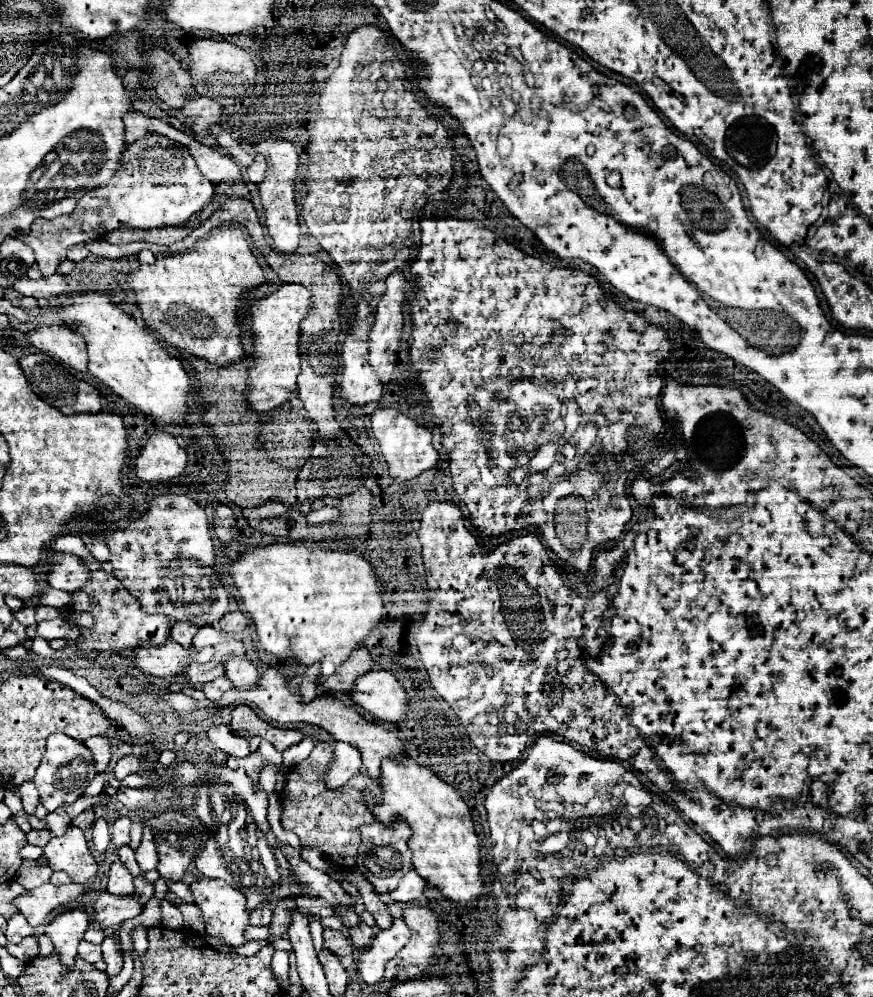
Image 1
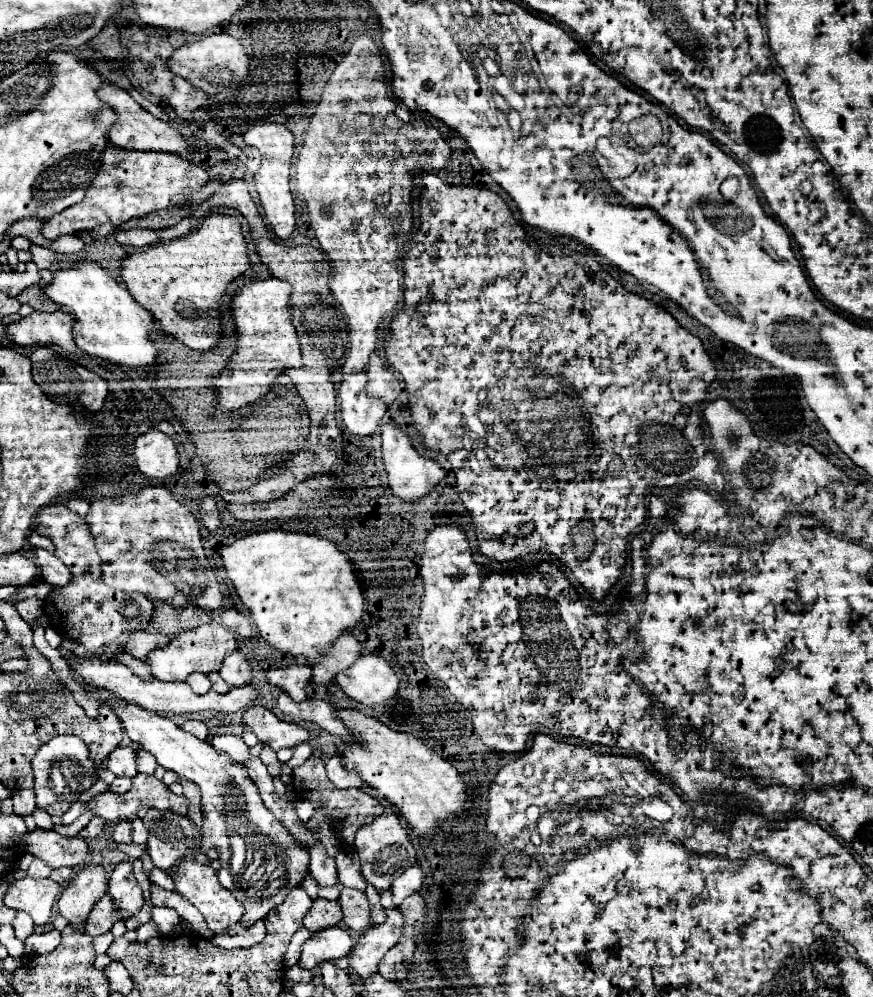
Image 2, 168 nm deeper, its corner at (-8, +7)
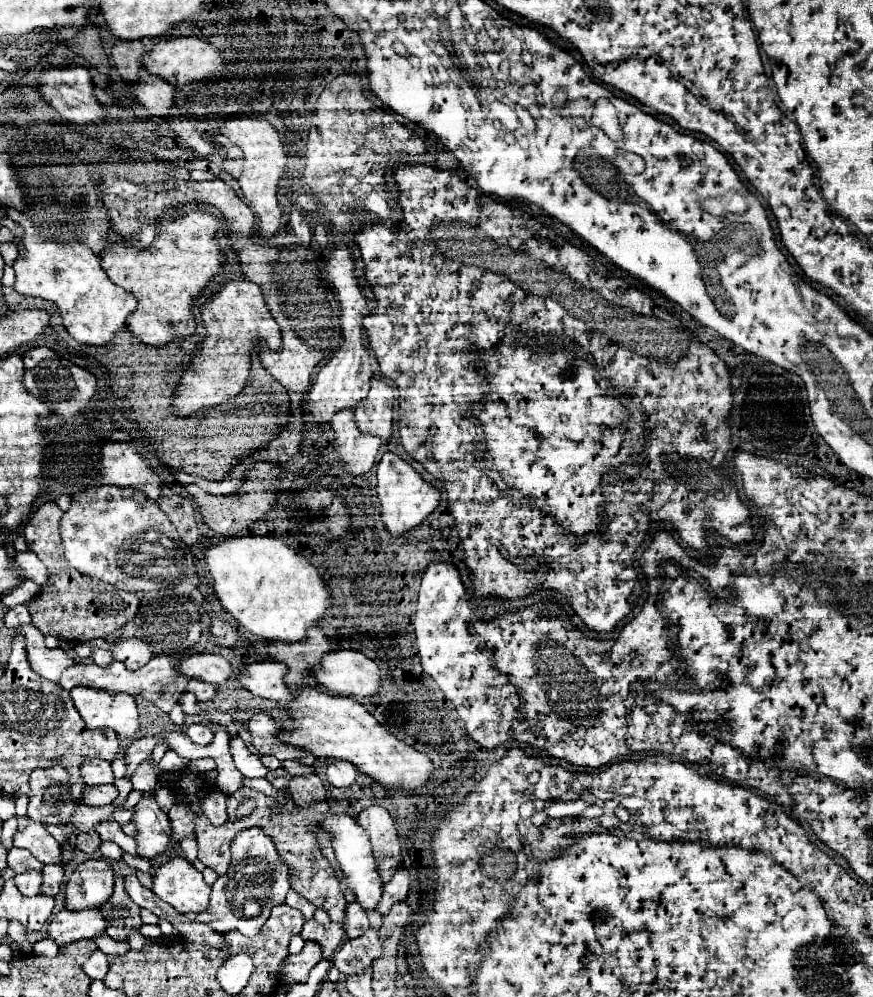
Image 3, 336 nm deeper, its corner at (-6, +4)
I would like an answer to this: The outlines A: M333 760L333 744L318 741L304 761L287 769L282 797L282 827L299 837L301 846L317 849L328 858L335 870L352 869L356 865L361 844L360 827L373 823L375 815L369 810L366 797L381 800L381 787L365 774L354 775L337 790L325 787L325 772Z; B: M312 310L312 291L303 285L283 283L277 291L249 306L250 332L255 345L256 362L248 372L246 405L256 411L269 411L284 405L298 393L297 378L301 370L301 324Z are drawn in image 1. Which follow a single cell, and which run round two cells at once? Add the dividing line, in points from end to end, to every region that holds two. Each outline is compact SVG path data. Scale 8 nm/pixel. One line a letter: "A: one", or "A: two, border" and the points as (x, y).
A: one
B: one

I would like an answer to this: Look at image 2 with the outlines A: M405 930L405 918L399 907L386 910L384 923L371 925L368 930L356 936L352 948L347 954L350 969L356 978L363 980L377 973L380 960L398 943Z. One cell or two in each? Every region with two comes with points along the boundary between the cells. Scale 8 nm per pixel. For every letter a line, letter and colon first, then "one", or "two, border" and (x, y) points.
A: one

